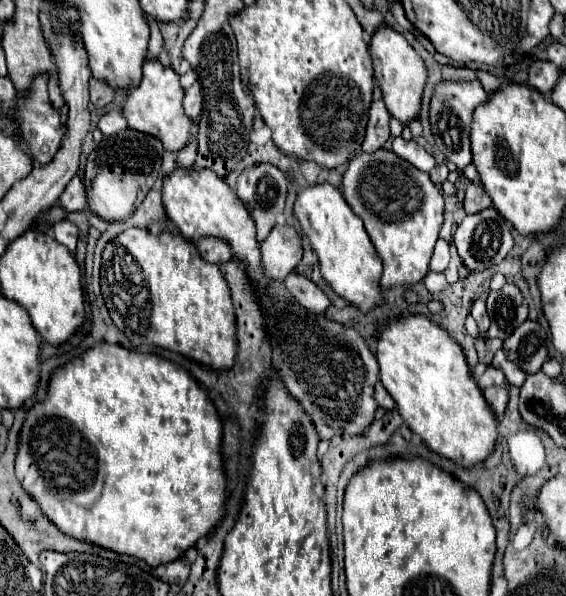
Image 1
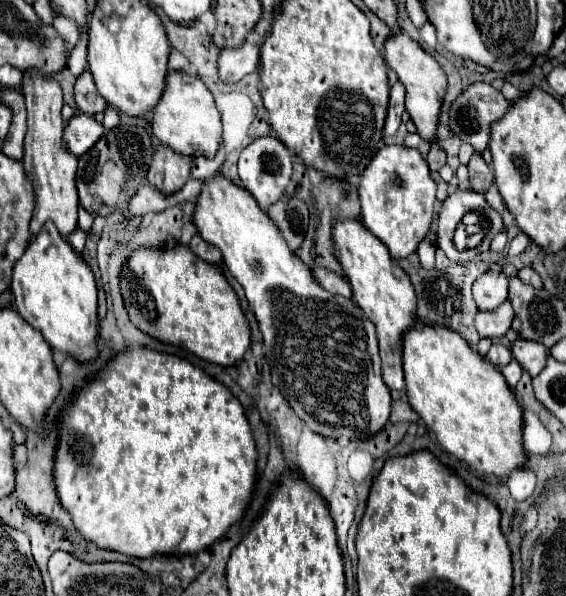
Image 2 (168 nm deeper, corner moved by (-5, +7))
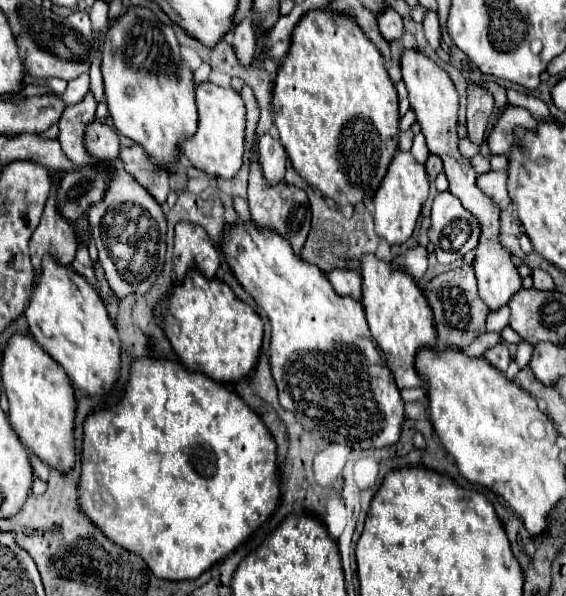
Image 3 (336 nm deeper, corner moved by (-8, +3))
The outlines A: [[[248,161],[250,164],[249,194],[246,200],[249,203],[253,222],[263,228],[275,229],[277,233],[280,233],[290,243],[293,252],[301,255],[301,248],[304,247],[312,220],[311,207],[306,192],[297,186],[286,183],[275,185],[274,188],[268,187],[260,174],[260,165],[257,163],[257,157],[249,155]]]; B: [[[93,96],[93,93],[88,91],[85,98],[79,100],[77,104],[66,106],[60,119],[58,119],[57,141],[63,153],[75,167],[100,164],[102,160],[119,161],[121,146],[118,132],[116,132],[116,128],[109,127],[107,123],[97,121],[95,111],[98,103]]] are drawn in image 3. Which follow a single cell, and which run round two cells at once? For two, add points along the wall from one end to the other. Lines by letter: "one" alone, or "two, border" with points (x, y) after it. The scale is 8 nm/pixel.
A: one
B: two, border (95, 119), (84, 129), (83, 144), (91, 155), (101, 160)

